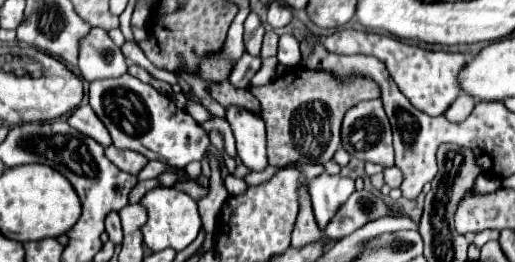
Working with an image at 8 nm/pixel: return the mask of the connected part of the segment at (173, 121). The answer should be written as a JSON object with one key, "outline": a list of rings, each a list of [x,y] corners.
{"outline":[[[128,73],[118,79],[92,81],[88,95],[90,107],[106,125],[114,139],[114,147],[118,149],[132,149],[148,159],[158,159],[180,169],[210,153],[216,153],[218,159],[222,159],[216,147],[212,147],[206,131],[190,117],[188,111],[178,109],[166,95]]]}

